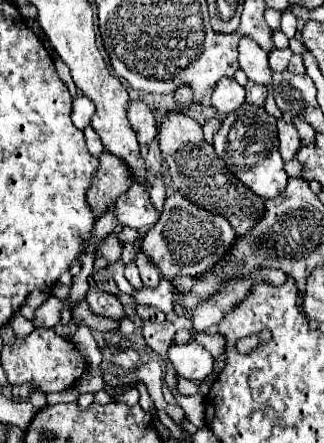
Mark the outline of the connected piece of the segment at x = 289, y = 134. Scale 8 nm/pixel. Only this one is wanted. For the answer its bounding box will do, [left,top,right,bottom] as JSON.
[278,121,300,161]

